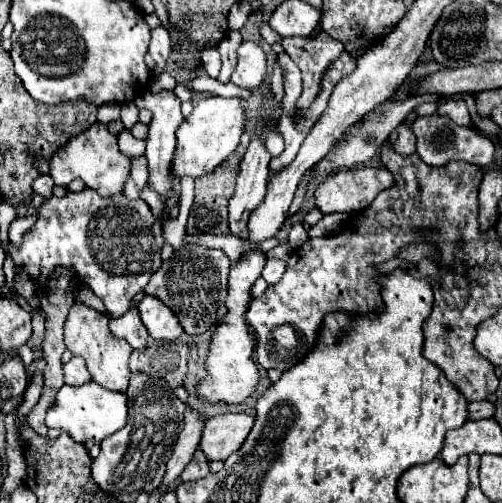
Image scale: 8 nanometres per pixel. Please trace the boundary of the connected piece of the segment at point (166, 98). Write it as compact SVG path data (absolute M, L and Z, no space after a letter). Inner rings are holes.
M162 90L158 94L138 96L134 102L138 108L148 108L152 112L152 122L146 138L146 154L144 154L148 160L148 186L160 196L168 196L176 180L176 176L172 174L172 158L176 152L176 128L184 120L180 112L180 100L174 94L174 90Z

